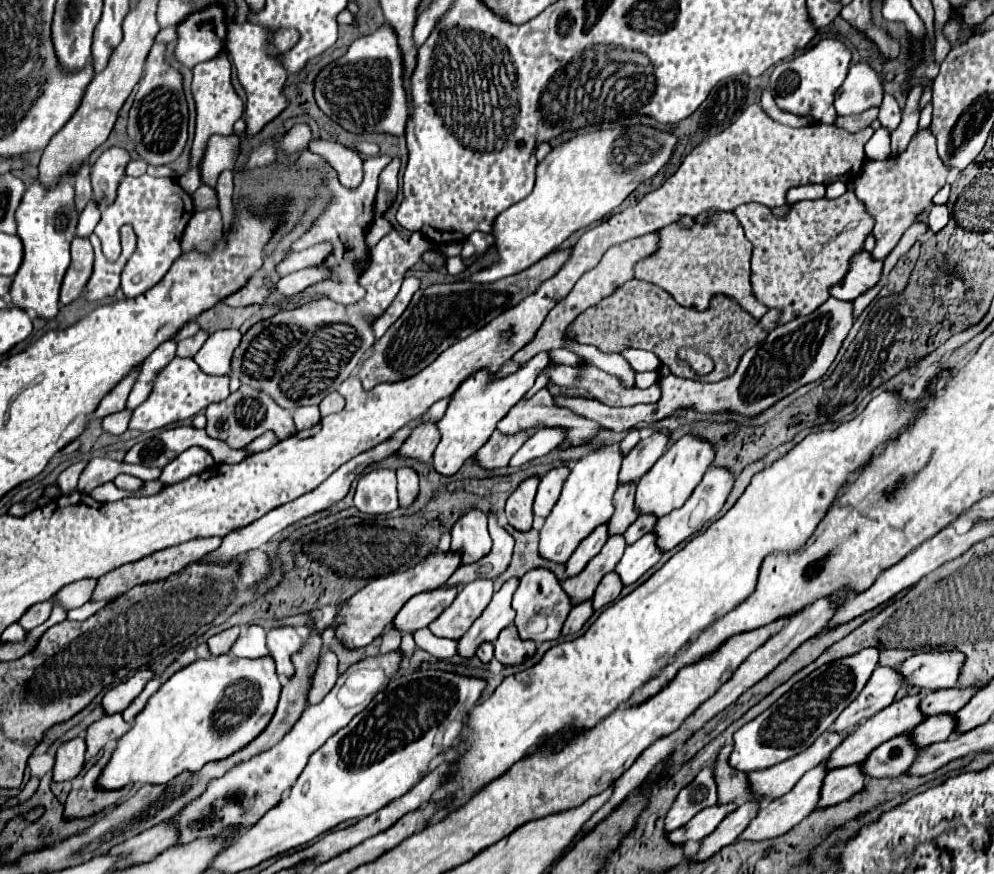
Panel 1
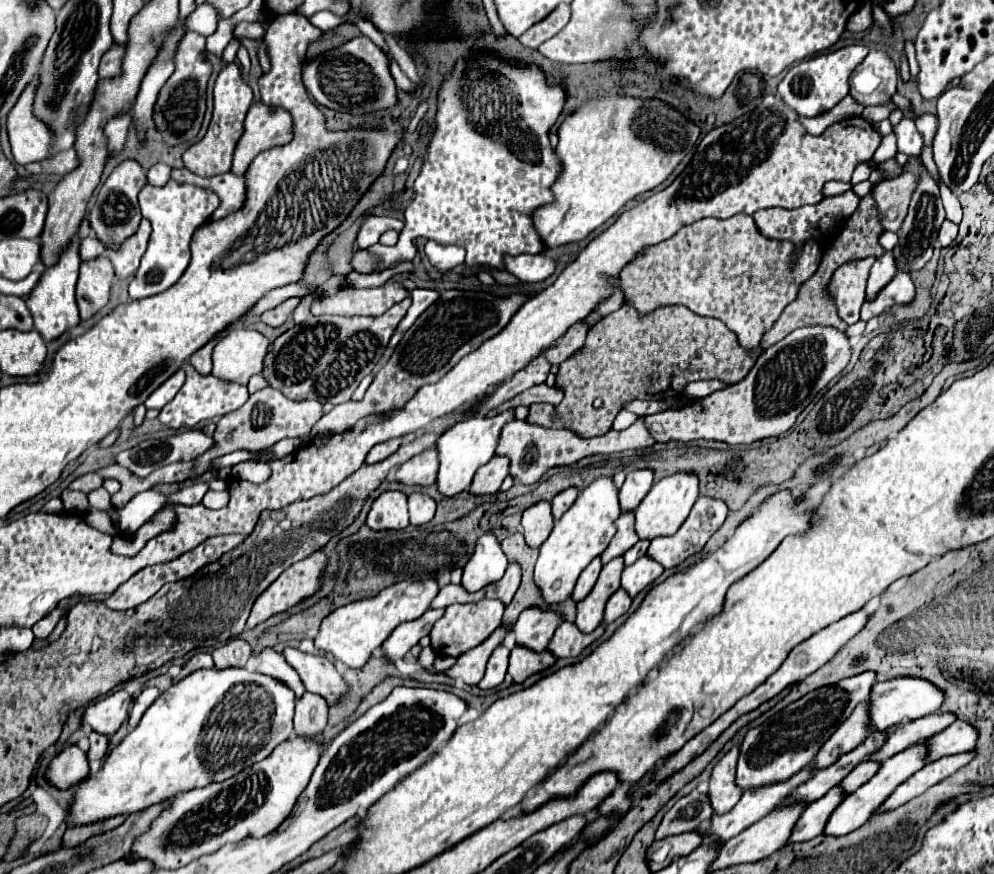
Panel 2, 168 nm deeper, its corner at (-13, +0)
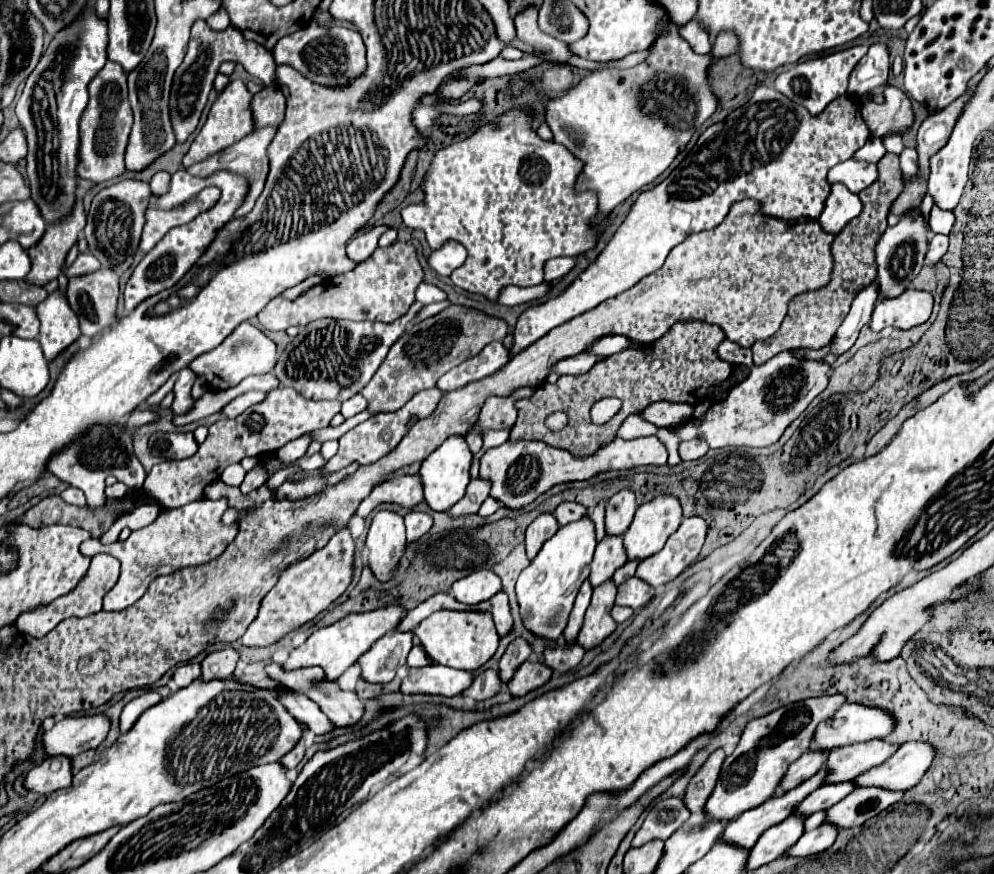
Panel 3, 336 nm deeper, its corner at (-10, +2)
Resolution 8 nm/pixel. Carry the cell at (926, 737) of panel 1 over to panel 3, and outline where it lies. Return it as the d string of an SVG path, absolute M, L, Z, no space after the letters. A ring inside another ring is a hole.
M824 821L824 823L820 823L816 829L806 831L806 833L798 839L798 843L796 843L794 847L790 847L786 853L788 853L788 855L798 855L798 857L820 853L820 851L828 849L828 847L834 843L834 839L838 837L838 831L840 831L840 829L836 829L832 823L826 823L826 821Z

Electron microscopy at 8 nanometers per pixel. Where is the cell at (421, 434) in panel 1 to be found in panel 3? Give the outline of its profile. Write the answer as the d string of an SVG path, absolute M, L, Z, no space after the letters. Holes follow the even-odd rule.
M396 475L390 481L384 481L372 489L372 493L362 501L356 515L366 517L372 509L376 509L380 503L400 503L408 509L418 505L422 501L422 481L420 475Z

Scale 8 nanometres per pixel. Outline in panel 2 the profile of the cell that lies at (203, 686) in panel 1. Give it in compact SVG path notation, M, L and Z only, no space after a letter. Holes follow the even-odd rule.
M199 669L189 677L173 683L163 691L157 701L145 711L145 717L105 759L101 769L85 777L73 793L69 803L69 827L97 823L115 815L129 815L143 811L151 805L167 801L181 791L205 787L225 781L241 769L263 761L273 753L277 745L287 741L293 733L293 709L295 697L291 689L285 689L271 677L247 673L247 669Z

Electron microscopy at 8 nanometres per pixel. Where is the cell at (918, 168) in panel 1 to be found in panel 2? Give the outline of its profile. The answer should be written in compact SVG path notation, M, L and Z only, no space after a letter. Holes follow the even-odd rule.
M887 251L885 257L879 257L875 261L875 265L871 267L871 273L869 273L869 279L867 279L867 295L865 295L865 299L873 301L879 295L879 291L893 279L895 273L897 273L897 269L893 265L893 253Z

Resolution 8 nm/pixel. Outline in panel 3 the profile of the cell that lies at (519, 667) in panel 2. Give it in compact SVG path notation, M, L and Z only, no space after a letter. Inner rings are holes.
M526 661L518 671L514 671L514 679L510 679L508 689L512 695L526 695L528 691L544 685L552 675L552 669L542 661Z

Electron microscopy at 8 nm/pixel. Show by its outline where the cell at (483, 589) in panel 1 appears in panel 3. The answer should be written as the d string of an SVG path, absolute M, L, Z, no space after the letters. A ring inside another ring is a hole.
M442 609L432 613L426 621L422 621L414 631L422 647L426 649L428 657L432 657L434 663L468 669L474 671L480 665L484 665L498 647L498 635L494 631L494 621L490 619L488 611L450 611Z

